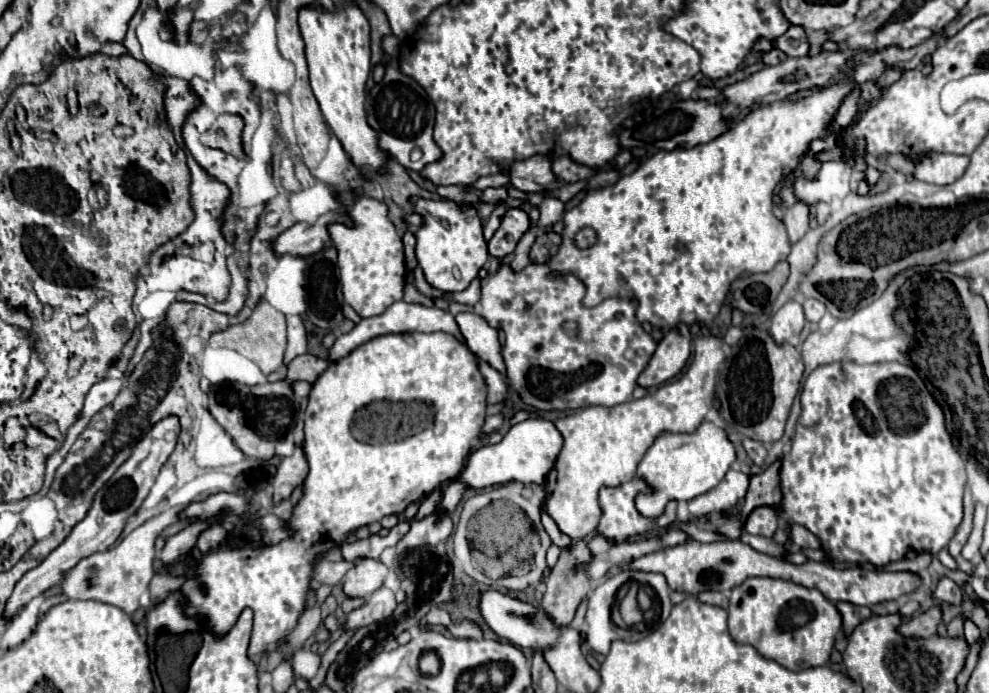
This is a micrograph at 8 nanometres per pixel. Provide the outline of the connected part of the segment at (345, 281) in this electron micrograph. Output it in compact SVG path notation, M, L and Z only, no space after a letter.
M358 197L358 201L352 203L348 213L354 221L354 227L346 227L346 225L328 227L332 243L338 249L336 266L339 269L344 301L352 305L360 317L374 317L384 313L388 305L402 299L404 283L406 283L404 245L400 235L396 233L396 227L386 217L388 207L384 203Z

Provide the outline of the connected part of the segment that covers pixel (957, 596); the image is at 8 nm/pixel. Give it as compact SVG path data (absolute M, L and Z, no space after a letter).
M942 577L938 583L936 583L936 589L932 593L934 599L942 601L942 603L950 603L950 605L962 605L964 601L964 595L962 595L962 589L948 577Z

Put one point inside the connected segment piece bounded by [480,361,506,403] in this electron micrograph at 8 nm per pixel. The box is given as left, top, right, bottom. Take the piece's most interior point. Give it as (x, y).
(496, 387)

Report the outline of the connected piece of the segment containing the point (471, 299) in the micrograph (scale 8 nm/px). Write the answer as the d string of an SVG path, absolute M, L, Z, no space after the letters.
M476 277L470 285L468 285L468 289L464 289L464 291L460 291L460 293L450 293L450 295L446 295L448 299L452 299L452 301L458 301L458 303L464 303L464 305L476 305L478 301L480 301L480 279Z

